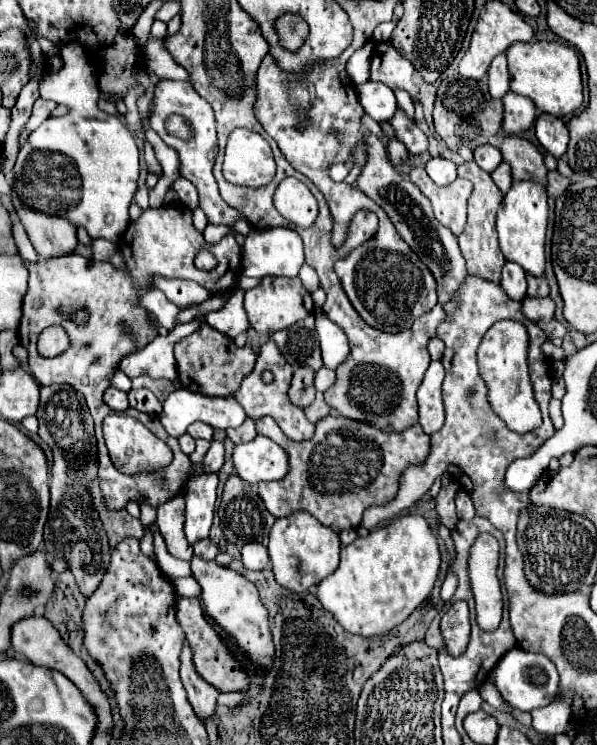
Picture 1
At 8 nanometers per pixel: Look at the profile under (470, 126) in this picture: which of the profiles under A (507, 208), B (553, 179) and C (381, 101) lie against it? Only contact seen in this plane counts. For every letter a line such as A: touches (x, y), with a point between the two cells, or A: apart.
A: apart
B: apart
C: apart

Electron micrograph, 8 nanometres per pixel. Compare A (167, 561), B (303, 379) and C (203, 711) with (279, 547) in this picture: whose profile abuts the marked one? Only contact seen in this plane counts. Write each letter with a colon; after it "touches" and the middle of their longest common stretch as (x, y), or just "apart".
A: apart
B: apart
C: apart

